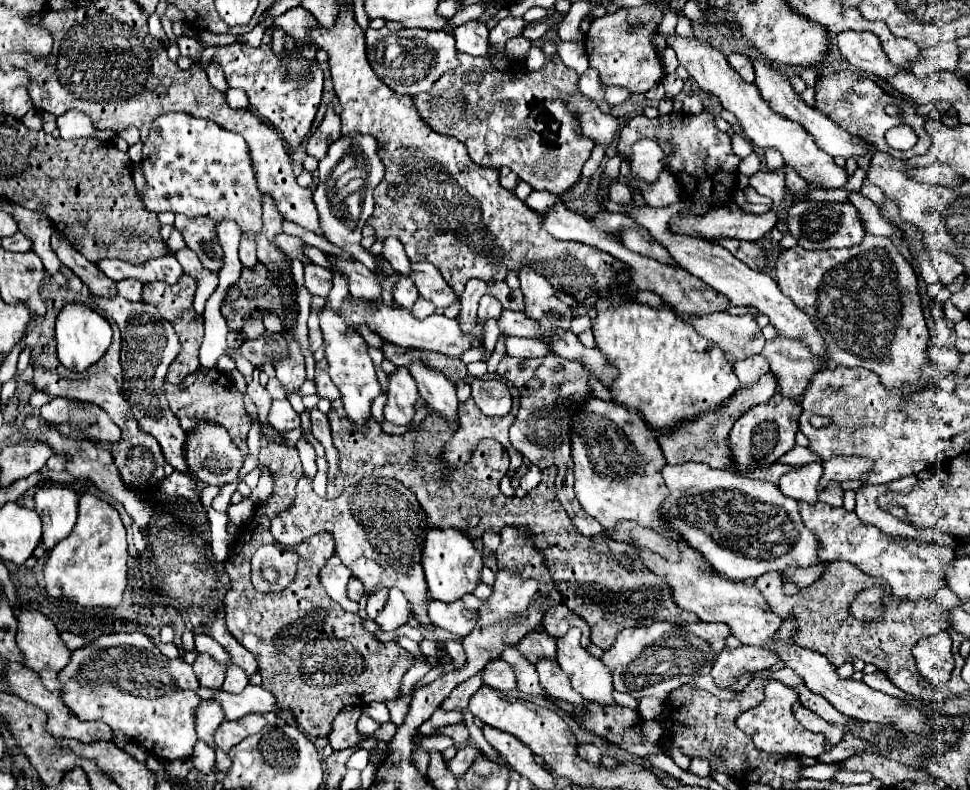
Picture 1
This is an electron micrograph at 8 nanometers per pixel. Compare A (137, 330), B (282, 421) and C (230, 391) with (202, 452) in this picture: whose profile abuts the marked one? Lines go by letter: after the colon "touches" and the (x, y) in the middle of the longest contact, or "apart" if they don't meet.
A: touches (184, 453)
B: apart
C: touches (226, 431)

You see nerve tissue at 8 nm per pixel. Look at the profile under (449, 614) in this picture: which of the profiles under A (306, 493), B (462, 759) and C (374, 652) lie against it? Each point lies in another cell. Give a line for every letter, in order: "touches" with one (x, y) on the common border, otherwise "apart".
A: touches (427, 614)
B: apart
C: apart

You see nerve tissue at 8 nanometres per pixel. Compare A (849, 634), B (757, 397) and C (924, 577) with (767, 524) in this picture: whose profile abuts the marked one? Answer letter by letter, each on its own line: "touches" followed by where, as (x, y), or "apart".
A: touches (764, 573)
B: touches (700, 462)
C: touches (810, 531)

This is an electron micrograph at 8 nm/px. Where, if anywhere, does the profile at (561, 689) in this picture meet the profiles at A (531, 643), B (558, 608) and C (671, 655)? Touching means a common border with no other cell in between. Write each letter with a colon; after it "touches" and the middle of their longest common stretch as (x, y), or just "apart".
A: touches (544, 658)
B: apart
C: apart

